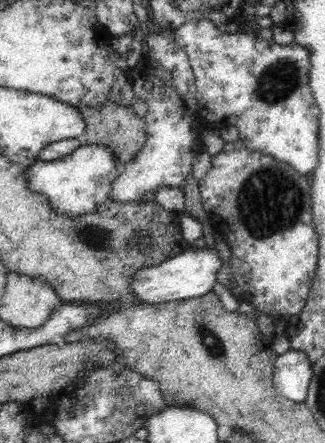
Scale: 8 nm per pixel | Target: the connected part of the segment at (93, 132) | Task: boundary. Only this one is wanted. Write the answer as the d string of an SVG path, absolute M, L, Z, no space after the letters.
M109 99L101 107L83 106L79 111L82 113L86 123L84 135L80 138L80 143L104 143L109 145L114 158L119 163L129 163L133 157L137 155L137 151L141 151L141 147L145 145L148 138L145 128L146 123L144 118L139 118L133 112L131 106L123 106Z

